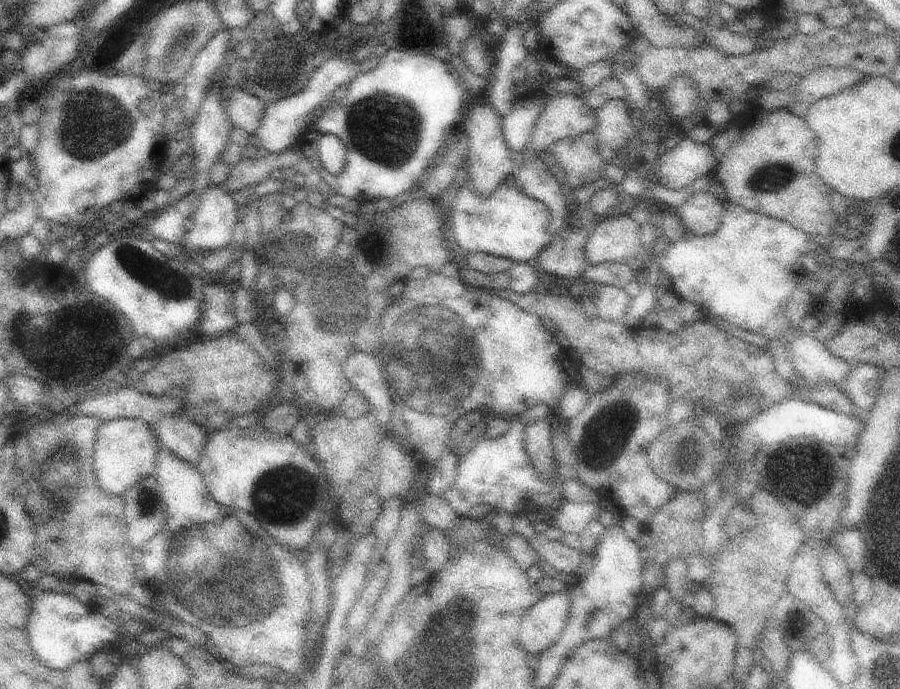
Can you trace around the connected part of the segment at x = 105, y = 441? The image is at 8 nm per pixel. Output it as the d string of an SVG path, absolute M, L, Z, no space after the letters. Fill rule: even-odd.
M111 418L101 420L97 426L97 438L93 444L93 480L99 490L105 494L121 496L129 488L133 488L137 482L155 476L157 468L157 442L153 436L153 430L141 422L141 420L129 420L129 418Z

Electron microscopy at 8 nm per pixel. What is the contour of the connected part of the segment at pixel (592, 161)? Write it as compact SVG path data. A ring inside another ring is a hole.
M583 132L581 136L571 136L557 140L545 148L545 154L553 156L559 168L565 172L565 188L579 192L583 182L597 182L605 178L603 160L599 158L595 132Z

